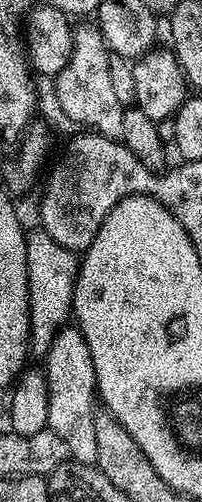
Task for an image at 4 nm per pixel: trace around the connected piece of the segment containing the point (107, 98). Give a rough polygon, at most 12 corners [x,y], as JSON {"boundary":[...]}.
{"boundary":[[96,25],[73,32],[57,103],[78,128],[120,140],[111,52]]}

